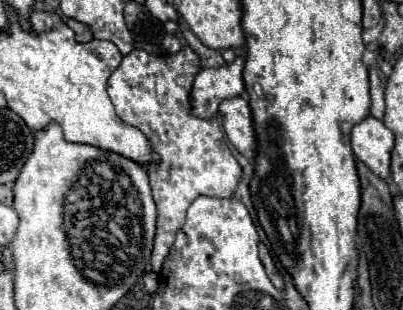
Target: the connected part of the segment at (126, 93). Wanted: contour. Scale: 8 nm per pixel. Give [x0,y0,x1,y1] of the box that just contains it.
[107,46,241,274]

